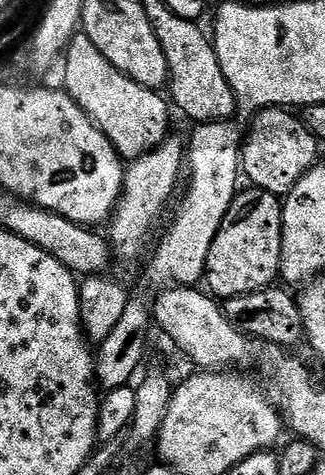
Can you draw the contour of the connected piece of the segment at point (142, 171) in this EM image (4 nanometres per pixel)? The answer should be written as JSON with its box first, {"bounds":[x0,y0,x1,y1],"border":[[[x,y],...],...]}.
{"bounds":[107,139,187,261],"border":[[[166,139],[147,155],[134,157],[128,162],[125,171],[125,182],[121,187],[121,198],[113,208],[113,215],[107,222],[108,248],[118,253],[125,261],[133,261],[145,249],[145,240],[153,229],[153,224],[161,217],[165,203],[170,199],[177,175],[187,161],[187,149],[172,139]]]}

